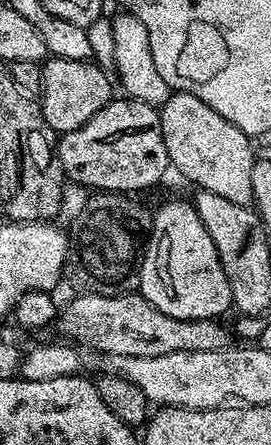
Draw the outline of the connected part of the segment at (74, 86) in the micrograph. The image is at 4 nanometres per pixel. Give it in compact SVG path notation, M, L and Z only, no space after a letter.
M52 56L46 57L42 67L41 75L41 111L51 129L57 131L58 135L71 132L75 128L83 128L95 112L99 112L115 97L115 82L96 66L96 61L90 60L63 60Z

